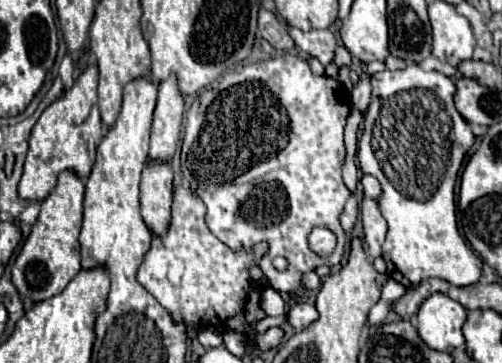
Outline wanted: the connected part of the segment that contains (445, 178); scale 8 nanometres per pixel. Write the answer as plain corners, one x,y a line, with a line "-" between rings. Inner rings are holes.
416,64
406,70
382,70
372,74
372,104
364,116
364,134
358,140
358,160
364,174
372,174
382,184
380,208
388,222
388,234
382,244
382,258
390,278
406,288
418,286
424,278
442,278
454,286
470,286
482,274
482,260
464,242
456,226
454,184
458,170
470,146
474,144
472,126
454,106
456,84
440,72
426,72

